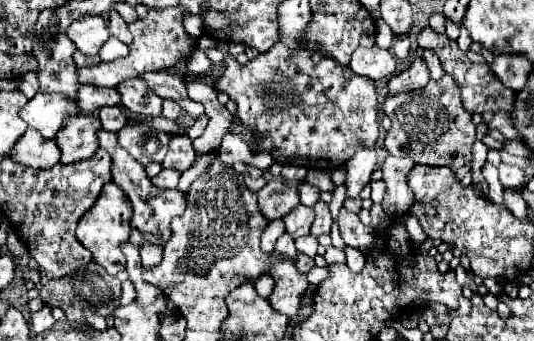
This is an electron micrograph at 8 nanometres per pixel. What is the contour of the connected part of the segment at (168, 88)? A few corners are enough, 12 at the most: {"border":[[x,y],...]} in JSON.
{"border":[[198,48],[170,68],[144,76],[148,88],[162,98],[174,98],[182,110],[198,118],[204,106],[186,94],[188,58]]}

